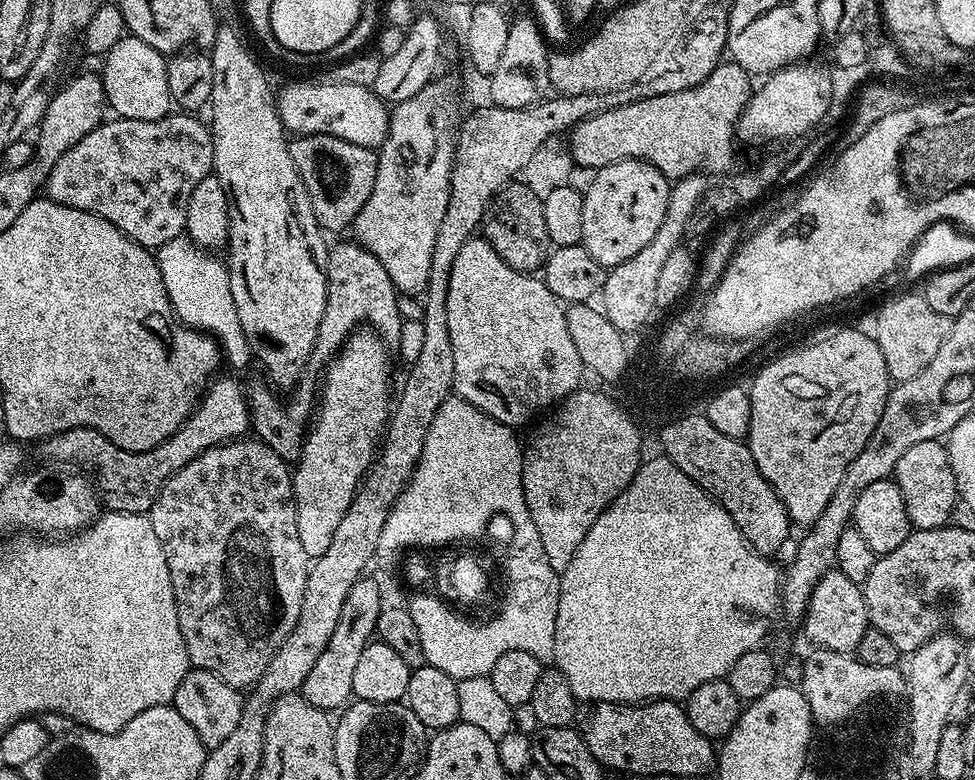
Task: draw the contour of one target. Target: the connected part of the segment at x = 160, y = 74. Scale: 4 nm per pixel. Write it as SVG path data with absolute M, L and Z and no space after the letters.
M125 34L103 57L104 98L109 109L112 108L122 120L160 120L173 111L174 105L170 86L166 86L168 60L165 53L146 46L142 38Z

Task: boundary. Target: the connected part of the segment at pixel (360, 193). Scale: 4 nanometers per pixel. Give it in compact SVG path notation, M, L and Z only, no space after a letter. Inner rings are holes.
M330 134L298 136L289 143L290 158L294 158L294 170L302 178L310 206L325 233L351 229L357 214L366 206L370 190L374 190L377 153L366 146L354 146L342 138Z

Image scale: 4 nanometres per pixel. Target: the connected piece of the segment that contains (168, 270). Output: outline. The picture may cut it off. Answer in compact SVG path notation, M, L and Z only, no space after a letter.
M187 235L170 238L154 252L156 265L162 274L162 286L166 286L173 317L185 328L206 332L216 339L222 349L223 359L232 368L244 368L253 363L250 342L242 334L242 322L238 322L238 306L234 306L234 294L230 294L230 274L227 263L219 255L188 239Z

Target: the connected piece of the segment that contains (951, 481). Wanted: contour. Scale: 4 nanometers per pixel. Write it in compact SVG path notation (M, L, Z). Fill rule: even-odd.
M940 440L910 446L910 450L898 458L894 479L898 490L902 490L902 502L906 502L906 514L913 529L934 530L945 527L951 521L948 519L958 505L958 493L947 447Z

